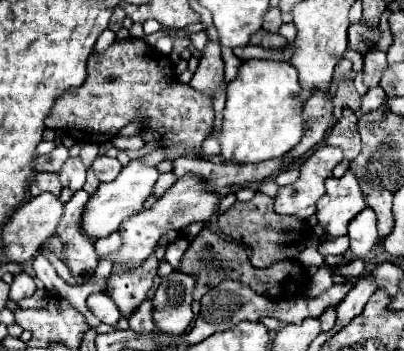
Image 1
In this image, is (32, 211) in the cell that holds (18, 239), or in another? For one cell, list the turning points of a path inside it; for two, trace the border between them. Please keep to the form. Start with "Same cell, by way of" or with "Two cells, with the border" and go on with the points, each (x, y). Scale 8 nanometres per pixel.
Same cell, by way of (26, 225)

